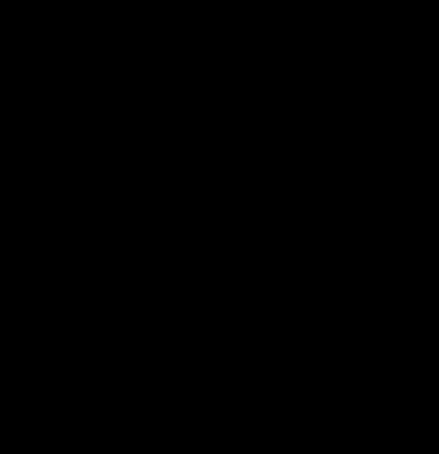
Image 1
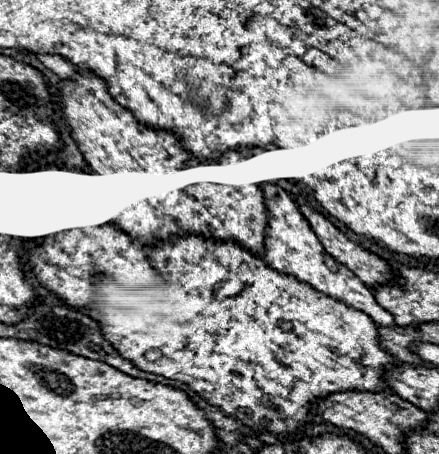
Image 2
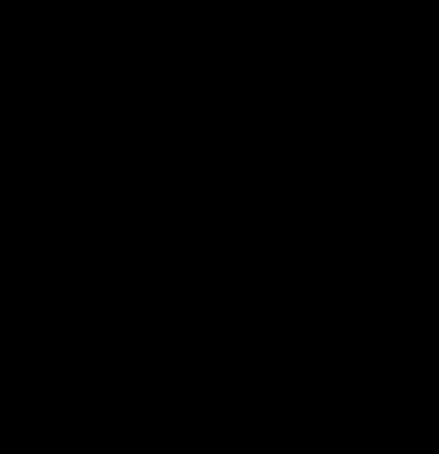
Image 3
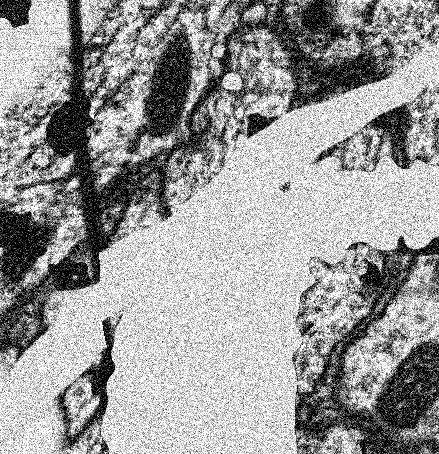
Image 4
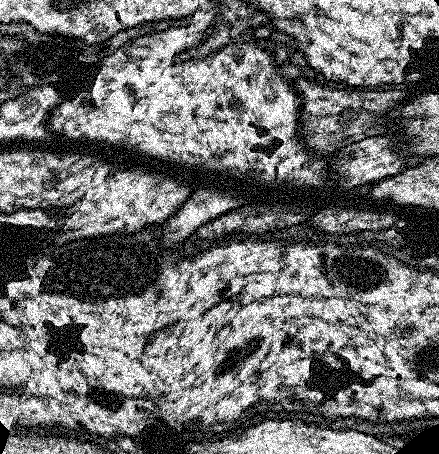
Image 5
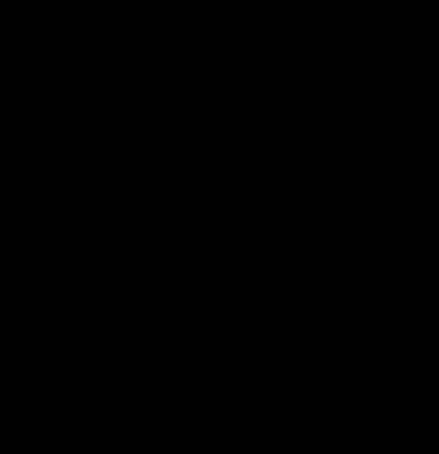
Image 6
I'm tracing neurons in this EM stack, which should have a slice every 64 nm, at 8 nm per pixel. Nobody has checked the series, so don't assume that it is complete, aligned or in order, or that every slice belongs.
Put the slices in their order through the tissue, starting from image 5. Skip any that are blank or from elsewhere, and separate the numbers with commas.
5, 4, 2

